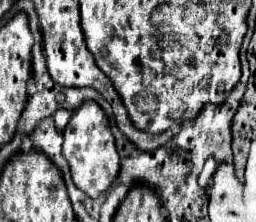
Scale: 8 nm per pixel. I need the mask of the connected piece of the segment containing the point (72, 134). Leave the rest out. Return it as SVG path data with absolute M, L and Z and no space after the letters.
M86 101L82 107L78 107L72 113L72 119L64 129L62 155L66 157L66 161L70 165L74 185L80 191L84 191L86 195L90 195L92 199L102 195L116 181L116 177L120 173L120 157L116 153L108 117L104 115L104 111L100 109L100 105L96 101Z

